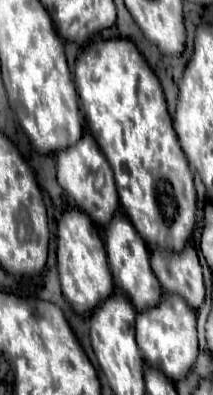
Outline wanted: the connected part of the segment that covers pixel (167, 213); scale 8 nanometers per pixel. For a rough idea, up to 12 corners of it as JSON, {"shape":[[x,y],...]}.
{"shape":[[132,40],[76,56],[84,118],[148,246],[180,252],[196,190]]}

